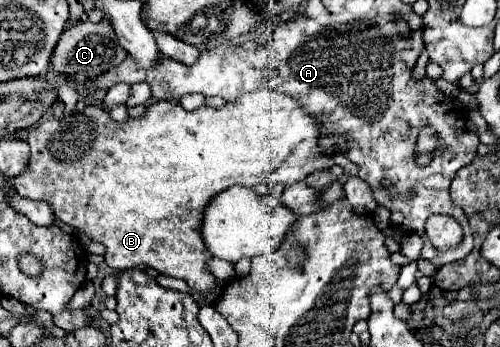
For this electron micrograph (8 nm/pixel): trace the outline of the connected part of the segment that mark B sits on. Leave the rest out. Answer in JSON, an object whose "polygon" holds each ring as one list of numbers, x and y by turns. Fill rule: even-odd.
{"polygon":[[259,88,255,92,249,92,249,94,241,96,241,100,237,100,237,102,227,102,223,108,201,106,201,108,197,108,193,112,187,112,183,106,179,106,175,102,157,102,151,108,147,108,145,116,129,118,123,124,113,122,111,116,101,106,87,106,83,112,73,112,71,116,67,116,67,120,65,118,61,118,61,120,45,120,45,122,41,122,41,124,37,124,35,128,29,130,27,142,31,146,31,162,29,162,27,170,17,178,17,192,21,196,29,198,29,200,47,202,61,222,77,228,79,232,85,232,93,242,101,242,107,248,105,262,113,270,127,270,127,268,135,268,135,266,155,268,159,274,185,280,187,286,191,288,191,294,195,296,197,304,207,306,209,304,207,294,219,288,217,278,207,268,207,262,213,256,207,252,205,242,201,238,201,216,203,216,203,210,209,204,209,200,213,200,213,196,217,196,217,192,223,192,225,188,231,188,231,186,237,186,237,184,247,186,247,188,253,188,255,184,261,184,261,182,267,184,269,188,277,186,277,184,291,186,291,184,303,182,313,172,327,170,327,168,335,166,335,162,319,146,321,136,323,136,321,120,315,114,311,114,307,108,303,108,299,102,295,102,289,94,269,90,269,88]]}

